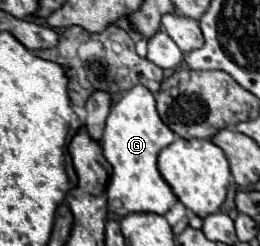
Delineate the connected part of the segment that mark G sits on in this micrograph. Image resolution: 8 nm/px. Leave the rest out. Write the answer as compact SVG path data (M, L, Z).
M136 85L122 95L122 99L110 109L106 129L102 137L102 153L112 165L112 175L106 189L108 210L120 217L130 213L168 213L178 197L158 171L158 153L170 145L178 135L164 125L156 111L154 95Z

